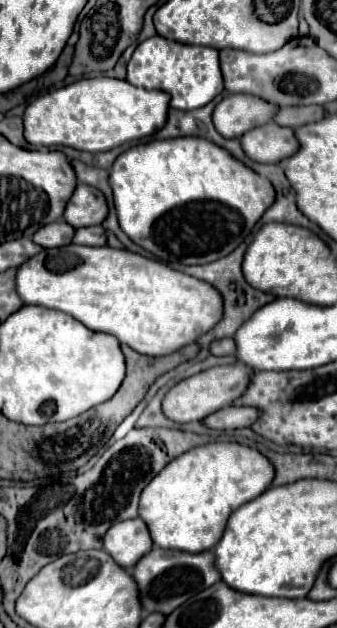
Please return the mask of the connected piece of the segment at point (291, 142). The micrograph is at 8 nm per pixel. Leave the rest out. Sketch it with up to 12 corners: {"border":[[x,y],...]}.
{"border":[[275,122],[249,130],[249,158],[277,164],[299,150],[295,132]]}

